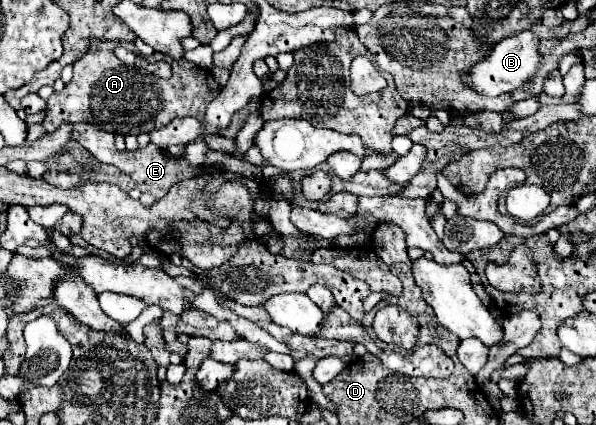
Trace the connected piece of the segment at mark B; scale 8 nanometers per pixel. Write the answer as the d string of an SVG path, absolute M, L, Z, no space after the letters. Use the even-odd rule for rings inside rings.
M521 31L513 37L507 37L489 51L489 57L483 57L467 73L461 73L461 81L485 97L511 93L517 87L525 85L525 81L529 81L529 77L533 77L533 73L537 71L537 65L541 63L537 47L539 47L539 39L531 31Z

